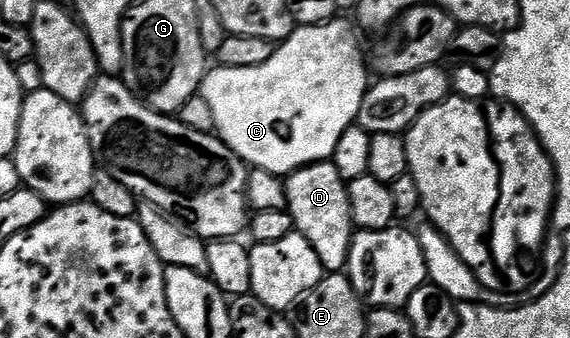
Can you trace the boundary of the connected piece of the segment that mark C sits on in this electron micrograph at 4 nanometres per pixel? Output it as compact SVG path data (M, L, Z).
M341 19L294 27L293 33L274 47L271 58L267 58L263 66L213 66L206 71L199 95L207 98L207 106L211 106L216 135L246 165L262 168L282 178L288 177L306 164L328 161L335 146L339 146L339 138L343 138L343 130L357 124L359 106L363 106L365 93L371 87L371 72L367 67L366 53L365 56L361 53L358 29Z

